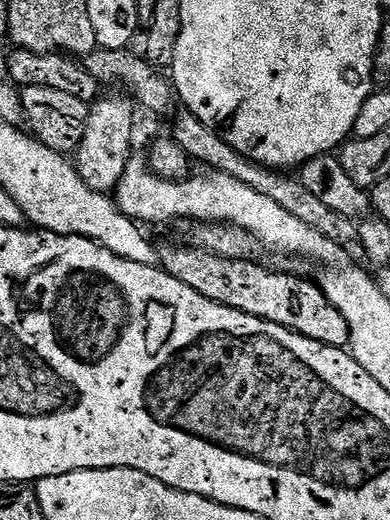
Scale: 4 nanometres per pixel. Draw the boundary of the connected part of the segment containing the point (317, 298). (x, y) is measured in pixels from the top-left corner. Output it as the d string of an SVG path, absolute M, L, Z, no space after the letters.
M194 243L188 244L162 244L158 245L159 264L164 272L169 273L177 282L185 282L197 294L217 302L221 306L229 306L233 310L241 310L253 318L261 318L265 322L273 322L277 326L285 326L305 338L313 338L313 342L321 342L325 346L346 349L351 342L349 322L341 315L341 310L329 302L329 298L314 279L302 280L299 276L290 276L287 272L274 272L263 264L254 264L251 258L234 260L228 256L219 256L208 248L201 248Z

